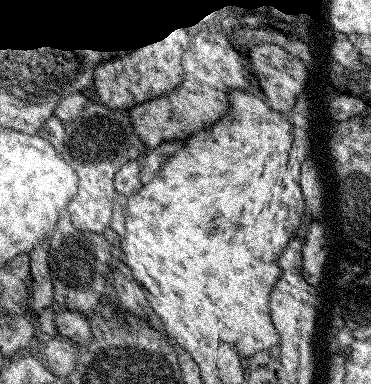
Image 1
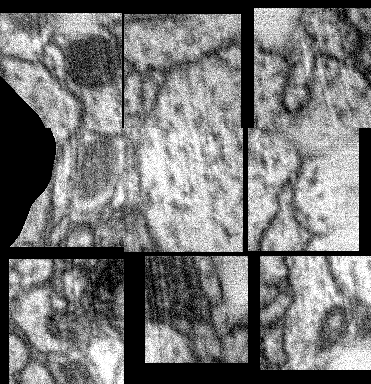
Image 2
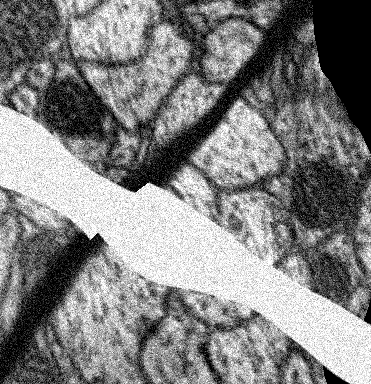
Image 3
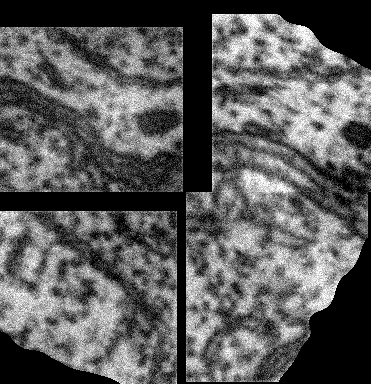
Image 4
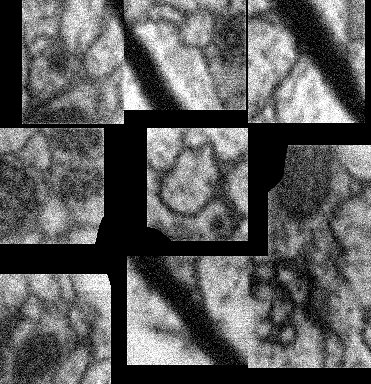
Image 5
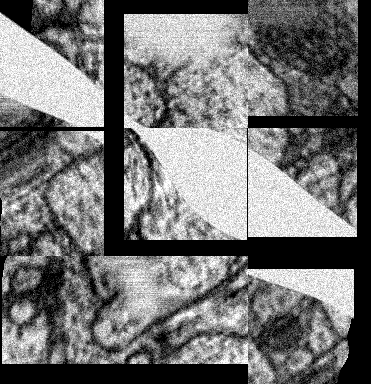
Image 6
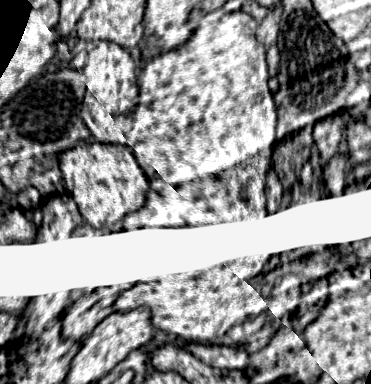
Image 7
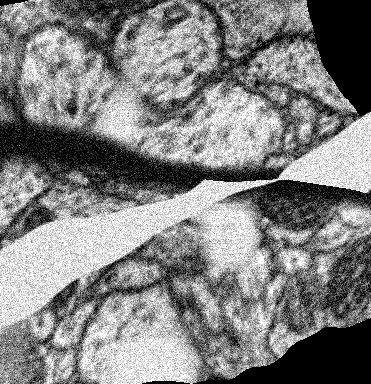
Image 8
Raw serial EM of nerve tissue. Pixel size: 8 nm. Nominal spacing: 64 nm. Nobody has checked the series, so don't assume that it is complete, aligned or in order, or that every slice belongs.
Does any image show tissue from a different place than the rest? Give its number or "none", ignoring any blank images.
4

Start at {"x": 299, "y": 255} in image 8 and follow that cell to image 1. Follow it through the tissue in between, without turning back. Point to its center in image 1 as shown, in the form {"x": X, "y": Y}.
{"x": 61, "y": 354}

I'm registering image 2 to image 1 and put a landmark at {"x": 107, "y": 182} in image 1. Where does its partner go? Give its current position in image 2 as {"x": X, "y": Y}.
{"x": 116, "y": 108}

